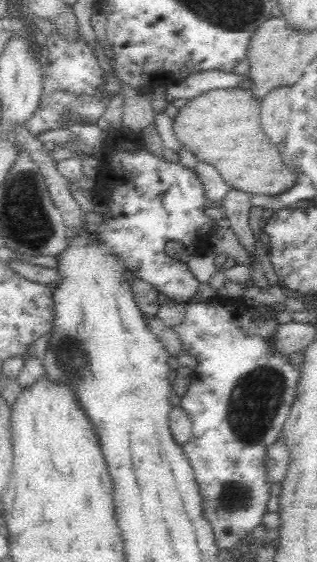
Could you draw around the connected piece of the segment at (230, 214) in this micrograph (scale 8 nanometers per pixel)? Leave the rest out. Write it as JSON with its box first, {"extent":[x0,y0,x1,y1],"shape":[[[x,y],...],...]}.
{"extent":[222,188,256,253],"shape":[[[229,188],[222,202],[222,215],[230,222],[229,229],[235,232],[240,245],[251,253],[256,251],[255,236],[248,225],[250,210],[252,210],[253,196],[240,189]]]}

